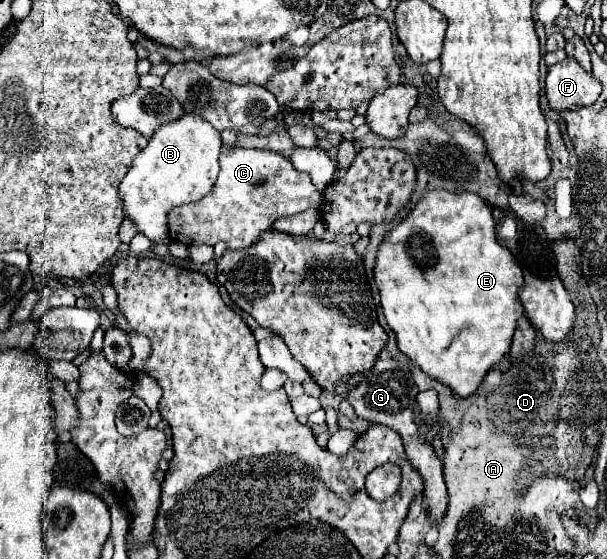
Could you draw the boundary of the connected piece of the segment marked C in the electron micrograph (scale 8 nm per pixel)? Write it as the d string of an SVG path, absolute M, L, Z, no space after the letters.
M222 148L220 174L212 192L168 214L170 240L184 246L214 246L216 242L226 242L230 250L250 248L262 232L272 228L274 220L300 214L322 201L323 193L312 184L310 176L294 170L288 158L270 150Z

